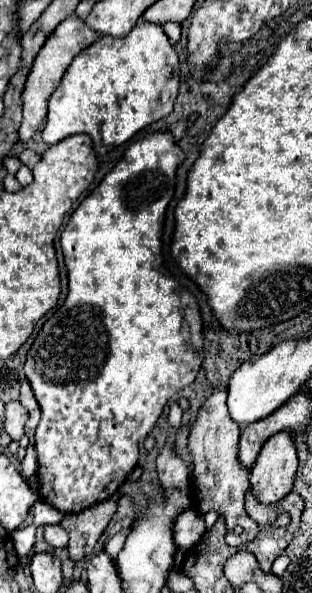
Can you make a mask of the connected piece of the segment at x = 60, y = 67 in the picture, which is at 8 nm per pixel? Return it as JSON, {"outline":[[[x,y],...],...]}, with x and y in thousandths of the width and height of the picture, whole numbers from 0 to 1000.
{"outline":[[[224,27],[212,34],[199,34],[186,40],[186,47],[154,61],[147,74],[128,81],[122,94],[109,98],[103,118],[83,128],[83,142],[77,142],[77,155],[71,155],[71,209],[58,219],[58,229],[71,239],[90,239],[109,223],[122,219],[128,206],[147,196],[147,179],[154,179],[154,162],[179,152],[179,145],[192,142],[199,125],[212,121],[212,115],[224,111],[224,105],[237,101],[244,91],[256,91],[276,78],[288,78],[301,67],[314,64],[308,54],[295,54],[295,47],[282,47],[256,30]]]}

